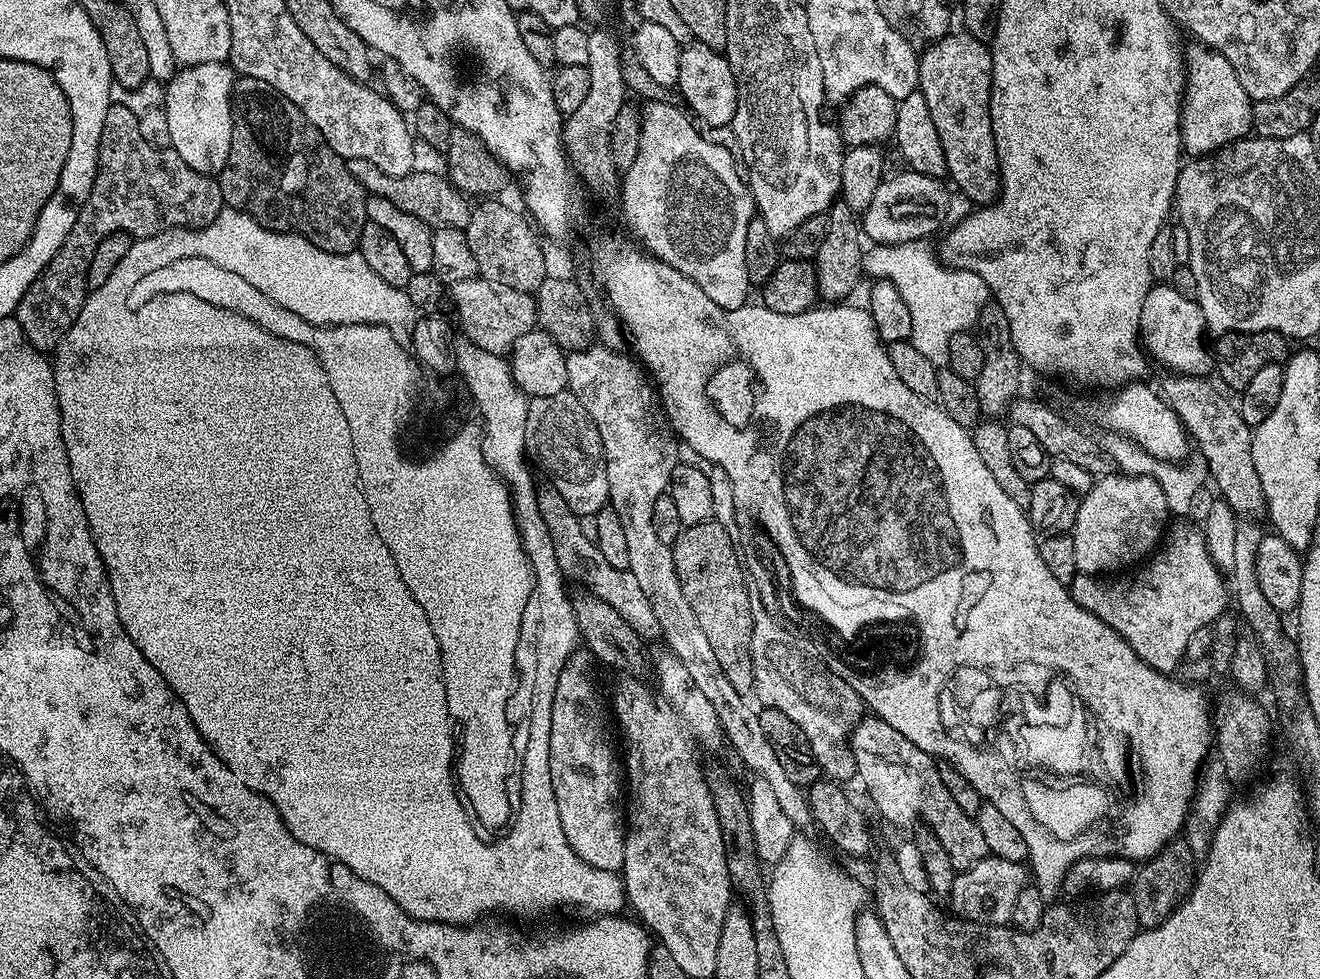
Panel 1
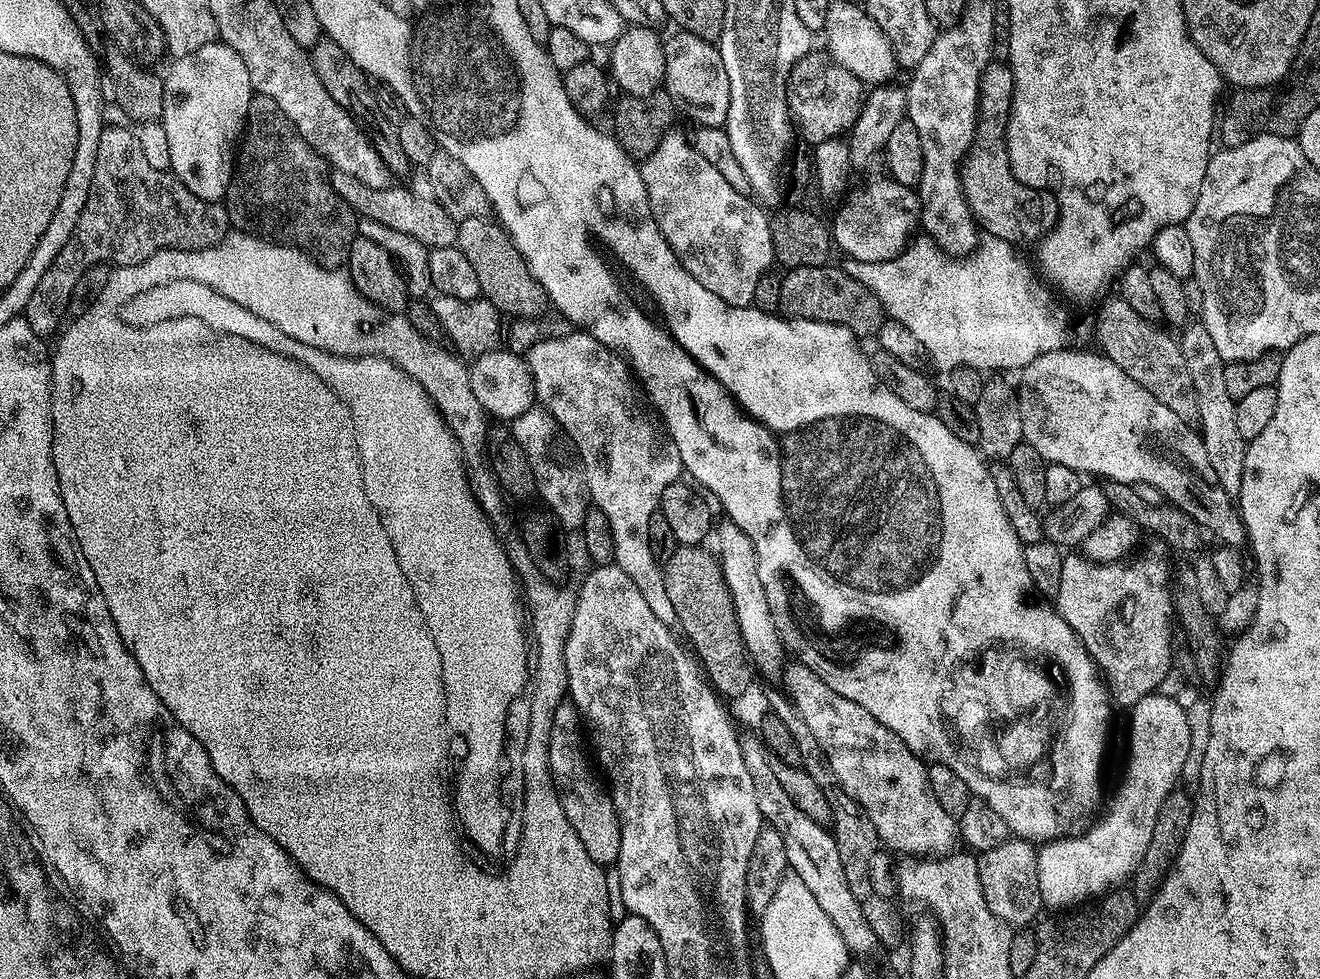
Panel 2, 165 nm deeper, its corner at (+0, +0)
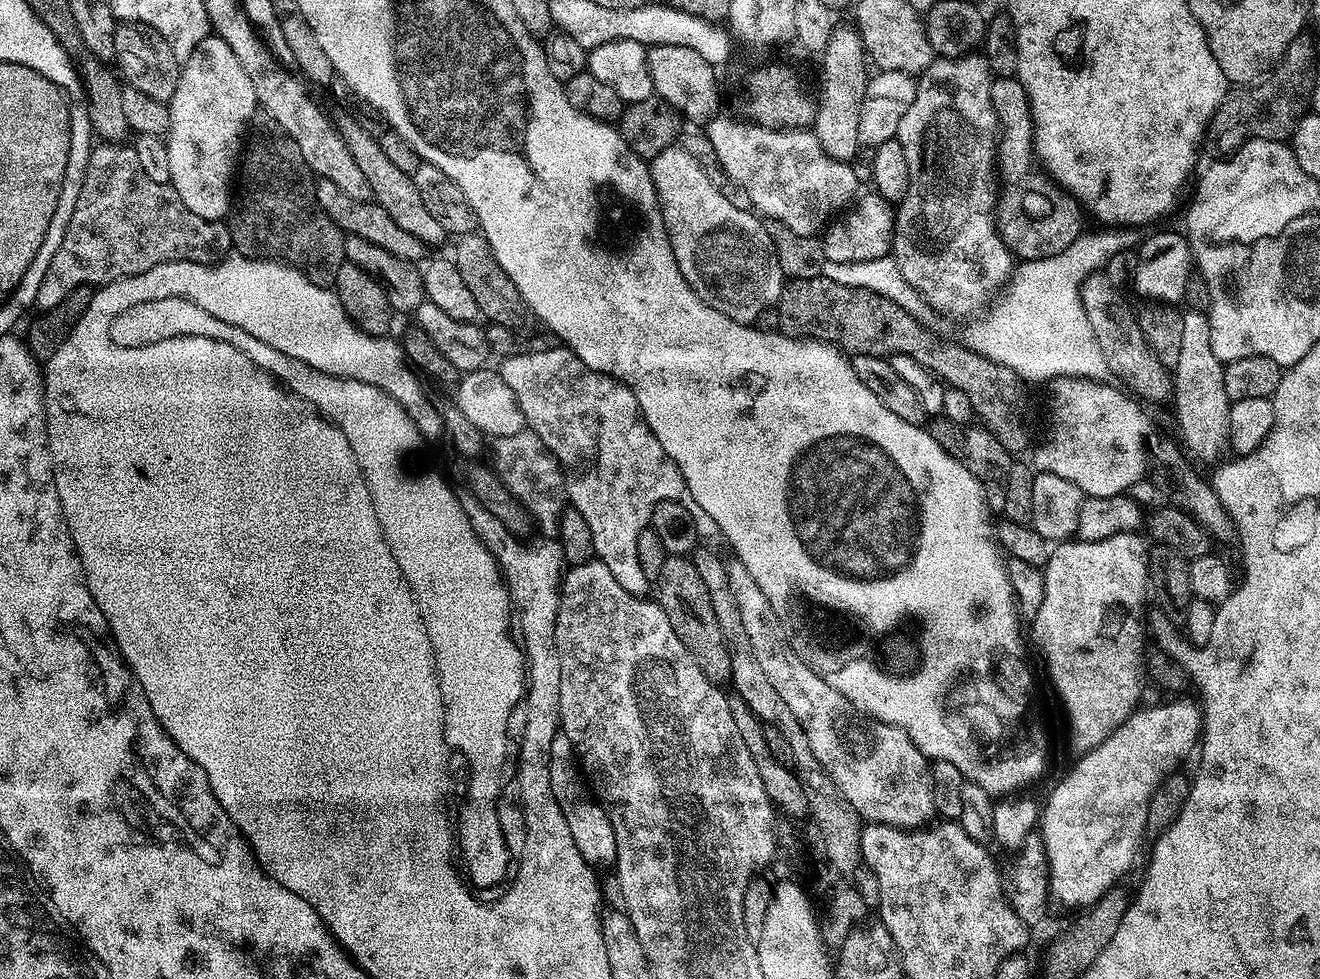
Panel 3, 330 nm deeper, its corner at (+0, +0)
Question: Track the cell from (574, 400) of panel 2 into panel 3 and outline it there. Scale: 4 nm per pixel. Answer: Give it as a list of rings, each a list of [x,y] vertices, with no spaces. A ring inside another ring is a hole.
[[[563,346],[554,350],[544,350],[541,353],[524,352],[506,356],[499,361],[499,364],[500,377],[506,382],[506,386],[510,386],[510,390],[514,390],[516,401],[524,415],[525,425],[534,434],[538,434],[538,438],[542,438],[544,445],[552,451],[552,457],[560,463],[560,468],[564,472],[564,490],[567,503],[576,508],[578,514],[582,514],[582,518],[586,518],[586,522],[590,525],[590,535],[594,538],[594,550],[596,551],[595,559],[601,560],[606,566],[606,570],[610,570],[610,574],[614,574],[614,578],[618,578],[618,582],[626,590],[630,590],[635,596],[644,596],[647,593],[647,588],[649,591],[650,581],[646,578],[646,573],[638,562],[638,534],[642,534],[642,530],[649,527],[652,511],[654,506],[658,506],[658,502],[679,500],[685,495],[686,489],[678,466],[666,454],[666,450],[662,450],[662,442],[658,442],[658,438],[645,422],[638,406],[638,398],[634,398],[632,391],[622,382],[614,379],[613,376],[590,370],[582,362],[582,358],[578,358],[578,354],[574,354],[572,349]]]

